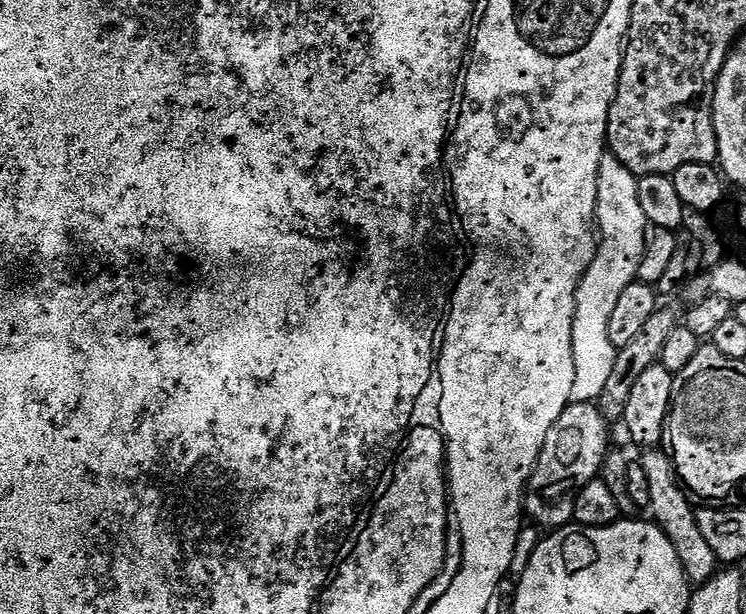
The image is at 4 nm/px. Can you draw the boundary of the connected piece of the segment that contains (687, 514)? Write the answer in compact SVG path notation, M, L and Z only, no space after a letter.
M648 450L643 453L642 463L646 470L646 478L650 481L651 519L674 542L674 550L678 550L678 558L686 570L689 581L699 586L711 580L718 571L718 561L714 550L710 550L702 530L698 530L696 508L687 491L682 487L676 474L676 465L667 451Z

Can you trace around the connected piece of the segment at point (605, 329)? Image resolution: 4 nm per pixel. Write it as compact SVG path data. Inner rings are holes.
M605 154L598 166L598 202L596 203L596 222L602 239L599 241L594 262L580 279L576 291L576 309L574 310L574 330L572 331L572 349L574 350L574 386L570 390L570 398L574 404L590 404L599 401L606 381L614 371L614 358L618 349L610 342L610 318L614 315L614 306L621 296L622 290L630 286L636 279L638 266L644 253L644 239L650 227L646 214L642 212L642 202L638 200L638 177L618 158Z

